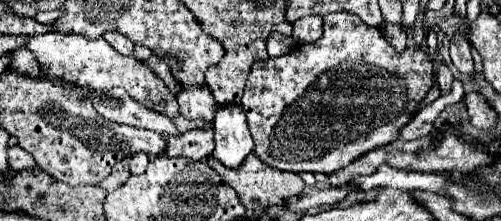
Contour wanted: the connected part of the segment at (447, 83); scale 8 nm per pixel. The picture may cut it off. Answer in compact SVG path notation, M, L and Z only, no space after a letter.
M439 65L439 69L437 69L437 85L439 85L443 95L451 91L451 81L453 81L453 73L451 73L449 65Z

